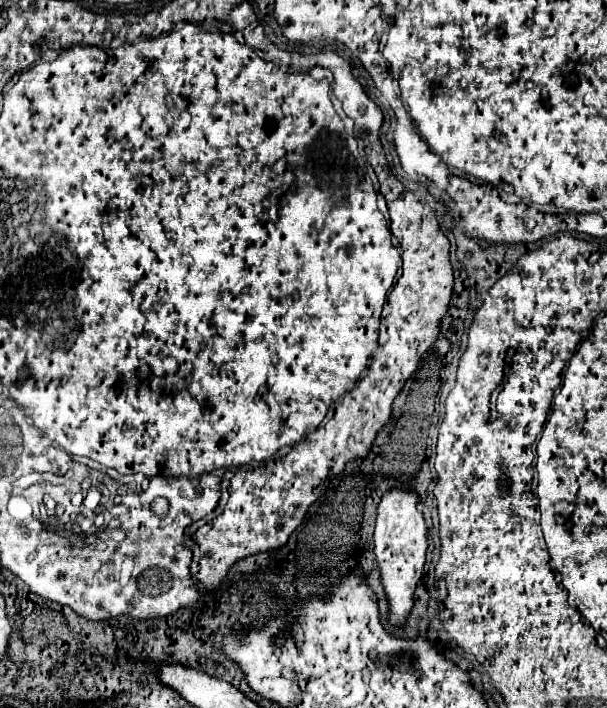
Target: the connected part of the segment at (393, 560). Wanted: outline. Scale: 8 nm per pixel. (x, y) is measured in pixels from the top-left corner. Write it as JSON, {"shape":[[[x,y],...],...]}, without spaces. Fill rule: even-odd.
{"shape":[[[389,487],[377,505],[375,525],[375,555],[381,567],[381,583],[391,605],[391,623],[399,625],[413,609],[413,593],[417,581],[423,577],[425,551],[427,551],[427,525],[423,513],[417,509],[419,495],[413,489]]]}

